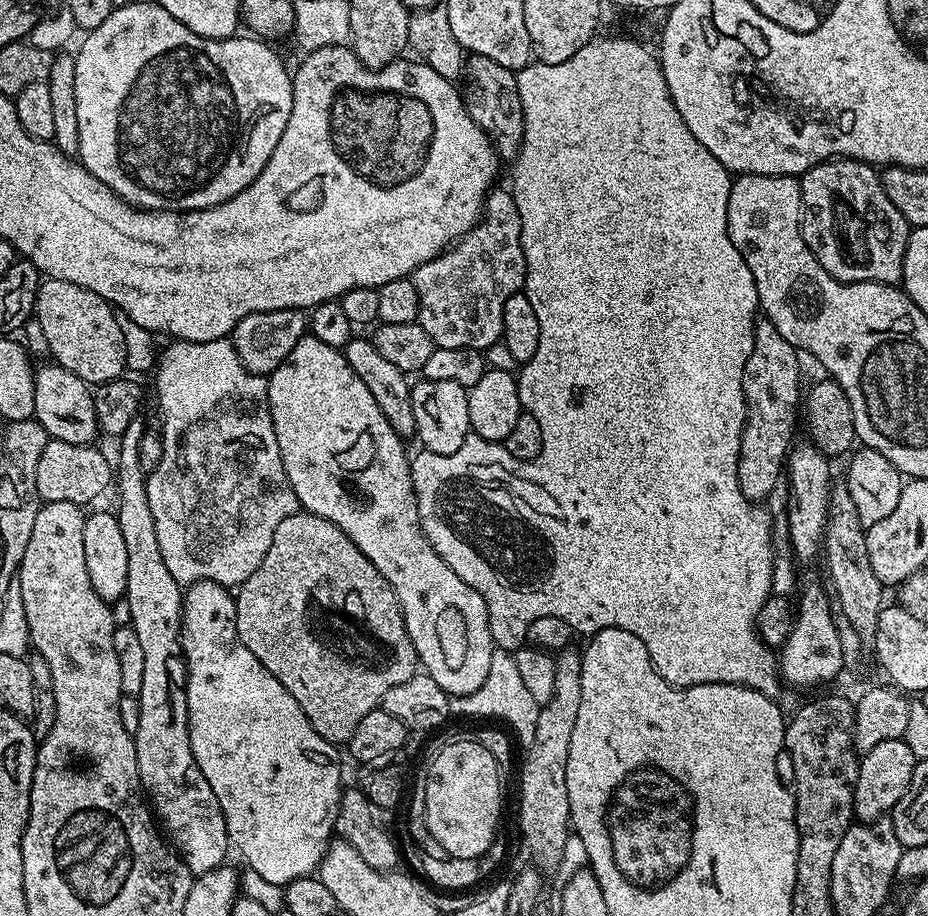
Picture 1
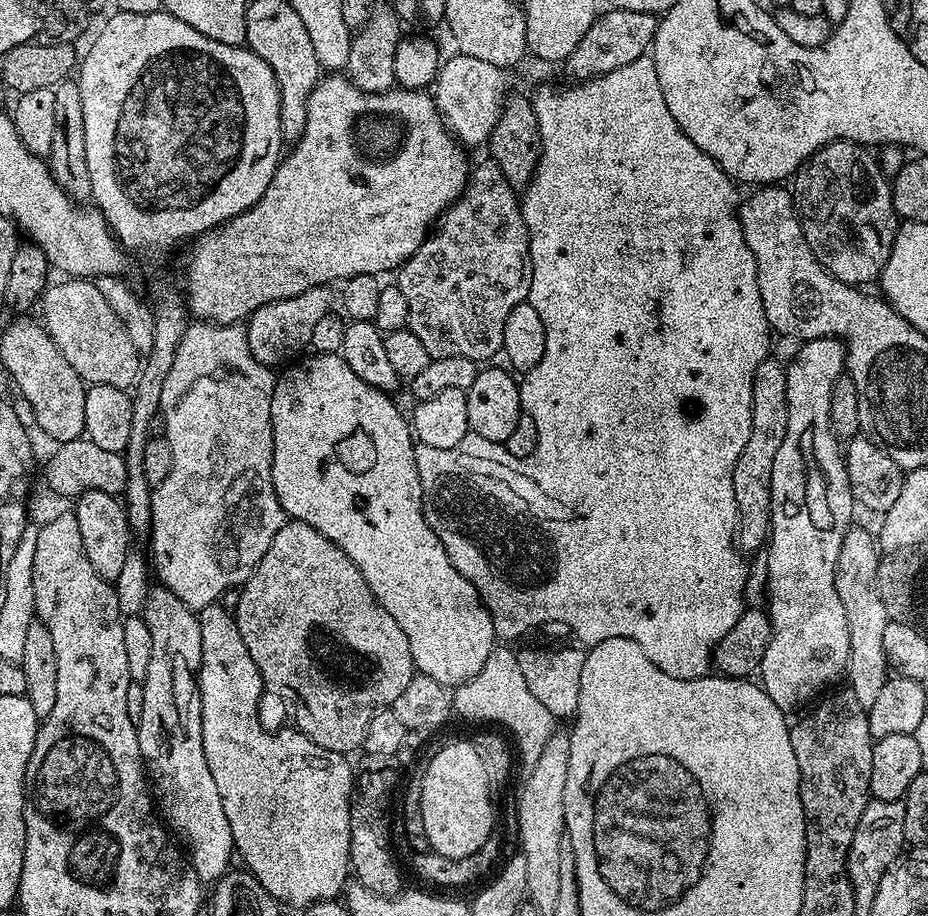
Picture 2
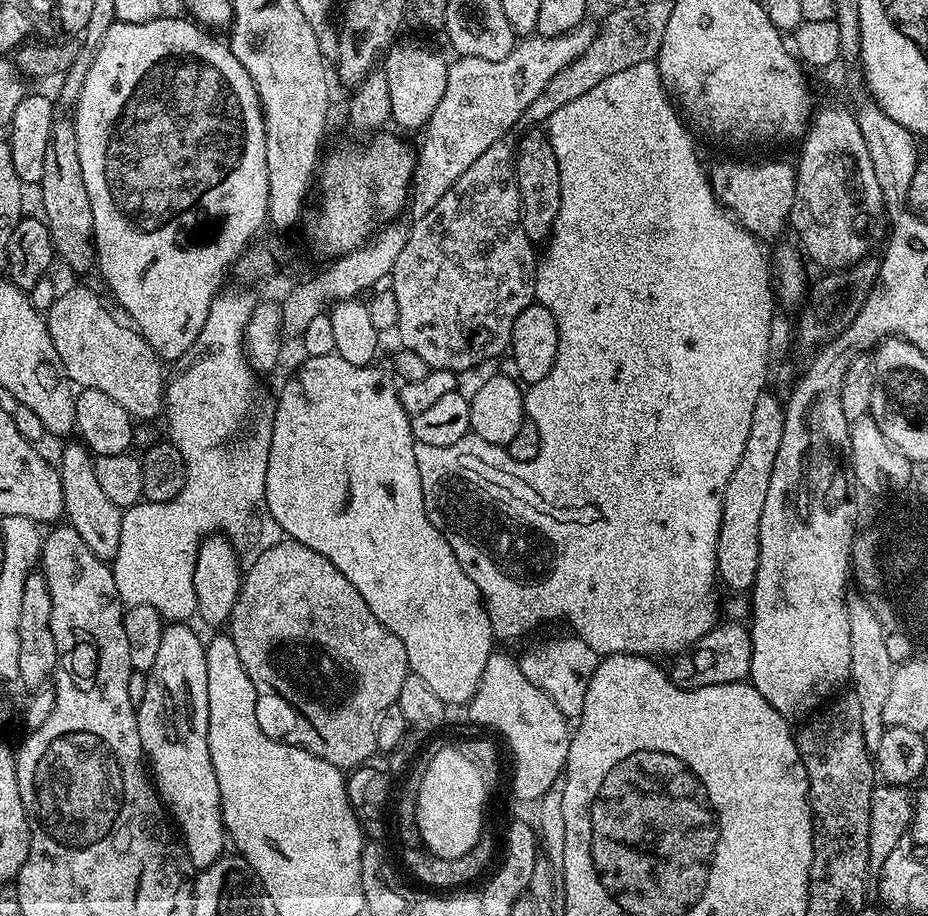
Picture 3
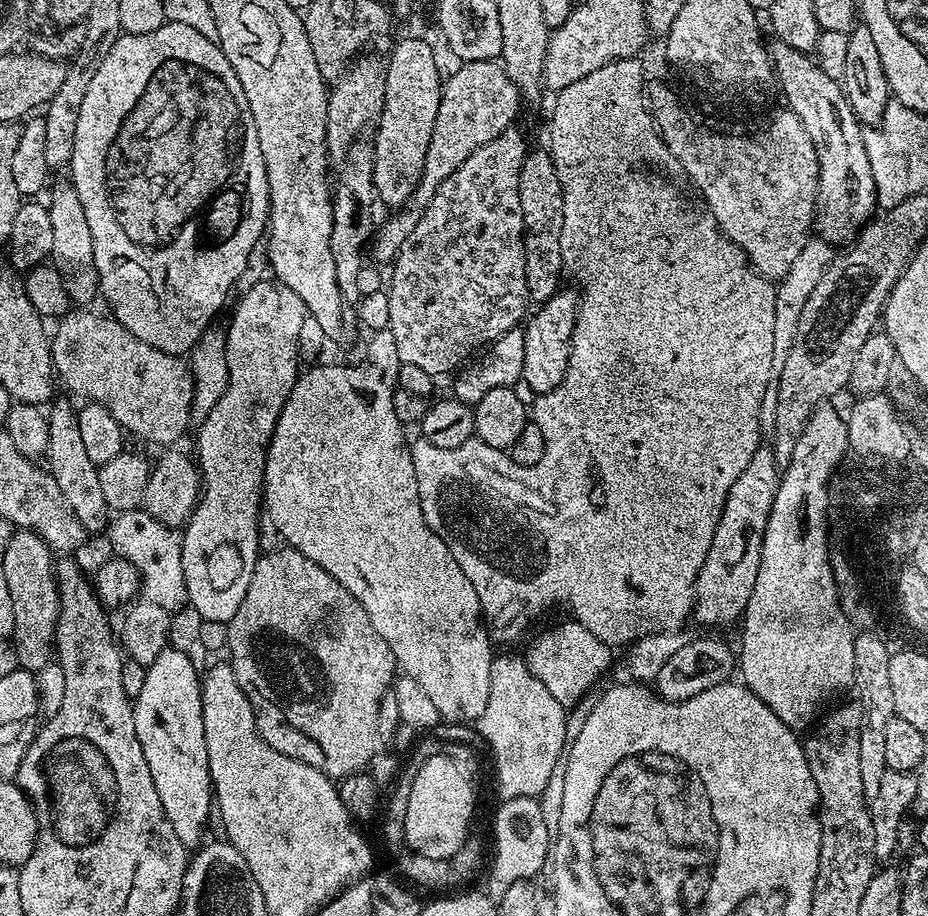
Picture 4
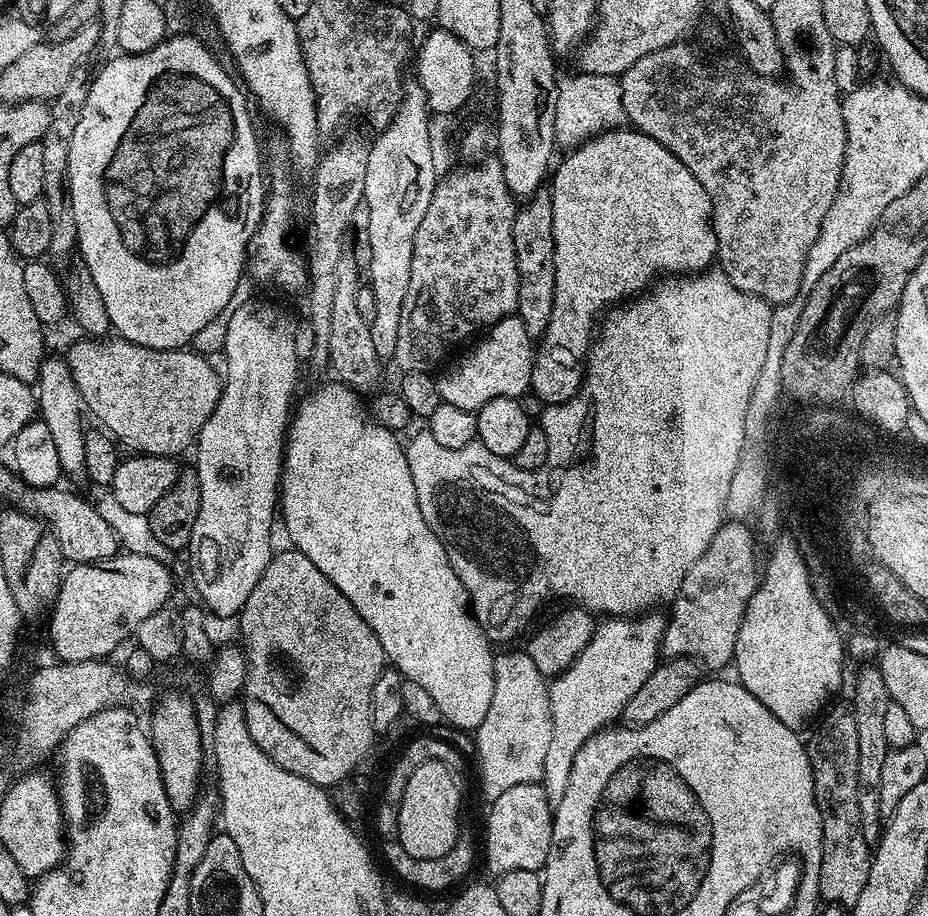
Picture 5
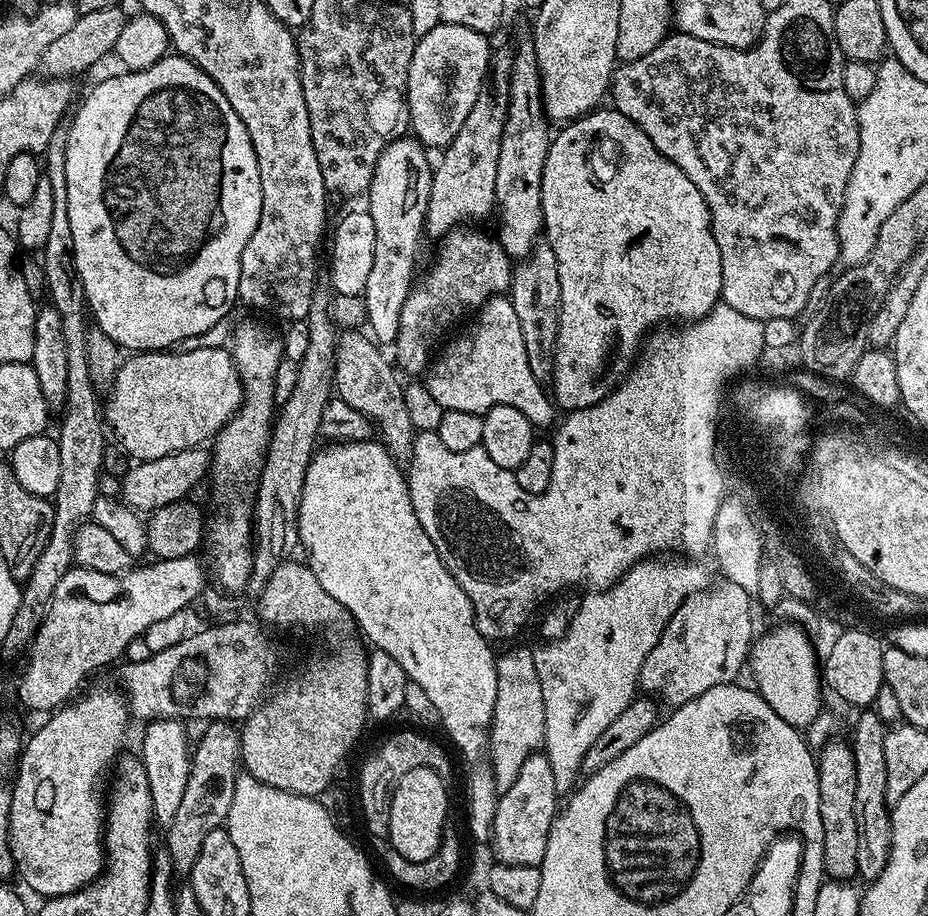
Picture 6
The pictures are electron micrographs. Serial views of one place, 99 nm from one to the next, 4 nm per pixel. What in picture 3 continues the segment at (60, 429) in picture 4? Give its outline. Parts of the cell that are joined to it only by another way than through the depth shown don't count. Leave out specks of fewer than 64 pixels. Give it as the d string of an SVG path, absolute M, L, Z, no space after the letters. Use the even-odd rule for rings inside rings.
M80 442L66 445L60 452L58 471L67 523L74 530L78 530L78 534L82 534L82 542L86 542L90 550L94 550L99 560L112 561L118 554L118 542L122 539L122 509L114 506L110 498L106 498L106 490L102 490L98 482L96 461L92 452Z

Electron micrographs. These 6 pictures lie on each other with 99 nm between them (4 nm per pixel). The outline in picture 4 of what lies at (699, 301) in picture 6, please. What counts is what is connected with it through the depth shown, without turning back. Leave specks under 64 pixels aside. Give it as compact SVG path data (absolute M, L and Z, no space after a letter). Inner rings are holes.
M575 291L555 292L545 304L539 305L527 317L526 323L523 325L526 346L522 357L520 379L523 387L528 387L532 394L554 390L554 386L558 386L566 374L566 366L572 353L572 335L574 334L577 303L578 296Z

